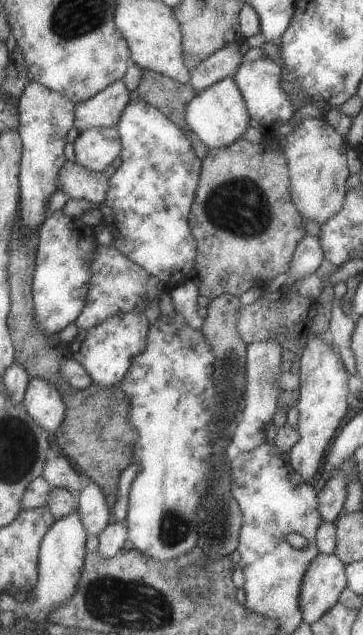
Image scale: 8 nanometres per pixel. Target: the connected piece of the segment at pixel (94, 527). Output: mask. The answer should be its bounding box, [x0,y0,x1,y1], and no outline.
[79,482,112,537]

